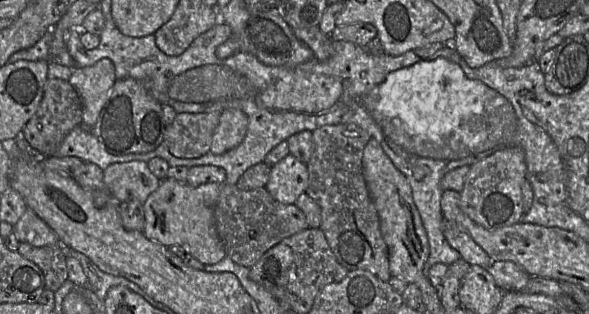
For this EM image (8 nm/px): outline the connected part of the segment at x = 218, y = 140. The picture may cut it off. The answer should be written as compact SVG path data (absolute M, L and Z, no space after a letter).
M227 109L221 112L210 151L220 155L238 146L245 138L248 123L247 115L239 109Z

